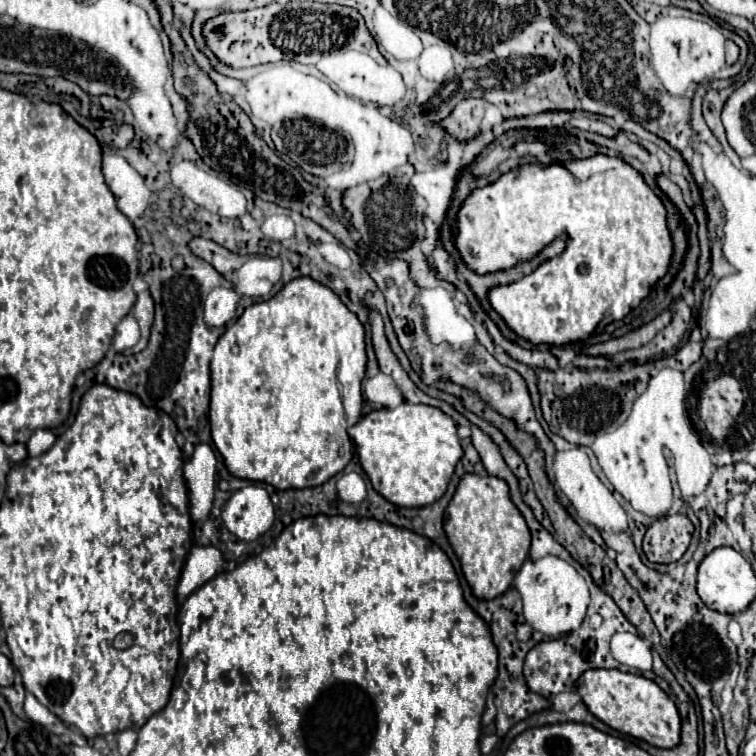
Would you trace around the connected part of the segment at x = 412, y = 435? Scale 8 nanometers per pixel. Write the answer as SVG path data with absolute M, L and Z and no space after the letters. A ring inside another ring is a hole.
M403 402L401 406L389 410L389 408L381 408L381 410L373 410L371 414L363 416L355 426L349 428L349 436L353 440L355 452L361 460L363 470L367 472L373 488L387 498L389 502L397 504L397 506L427 506L433 504L435 500L439 500L445 490L447 484L455 472L457 462L463 458L463 448L461 448L461 440L457 436L457 424L451 416L447 416L445 412L441 412L435 406L427 406L427 404L407 404Z

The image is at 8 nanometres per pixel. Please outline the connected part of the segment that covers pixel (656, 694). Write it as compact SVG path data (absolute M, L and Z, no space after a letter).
M587 670L577 680L577 688L589 712L617 732L645 740L657 748L675 748L675 744L679 744L679 712L671 698L653 680L621 670Z

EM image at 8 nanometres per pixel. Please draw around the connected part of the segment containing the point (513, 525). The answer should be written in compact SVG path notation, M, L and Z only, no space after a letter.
M465 474L445 510L443 528L473 594L491 600L507 592L531 546L531 532L523 514L511 502L507 482L495 476Z

